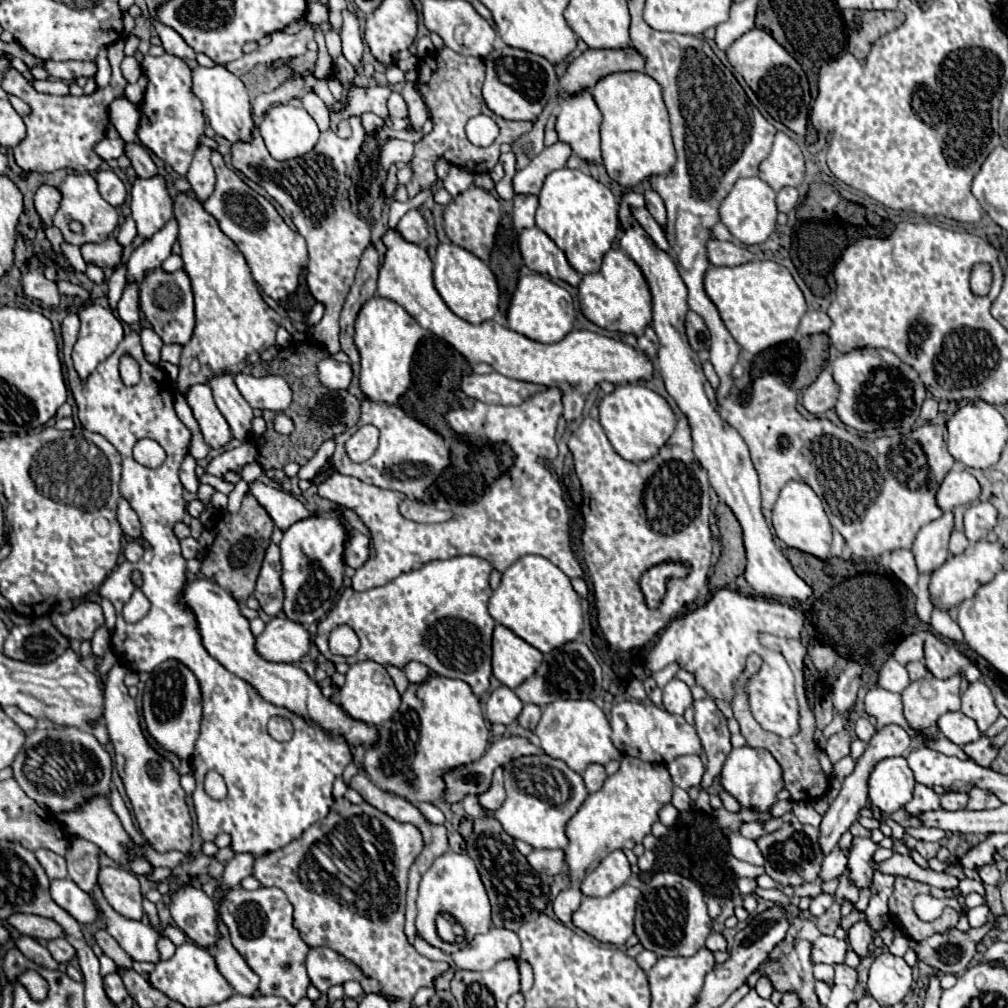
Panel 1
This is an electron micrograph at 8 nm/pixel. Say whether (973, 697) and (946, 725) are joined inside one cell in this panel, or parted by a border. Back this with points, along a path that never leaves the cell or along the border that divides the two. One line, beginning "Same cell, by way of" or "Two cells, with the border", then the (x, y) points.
Two cells, with the border (960, 710), (965, 715), (967, 715), (967, 717), (972, 717), (977, 722), (977, 725), (979, 726), (979, 729), (981, 730), (981, 733), (983, 735)

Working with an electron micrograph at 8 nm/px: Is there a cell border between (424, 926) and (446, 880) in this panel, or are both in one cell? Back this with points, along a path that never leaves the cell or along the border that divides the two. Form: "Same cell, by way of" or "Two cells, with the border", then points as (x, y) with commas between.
Same cell, by way of (428, 903)

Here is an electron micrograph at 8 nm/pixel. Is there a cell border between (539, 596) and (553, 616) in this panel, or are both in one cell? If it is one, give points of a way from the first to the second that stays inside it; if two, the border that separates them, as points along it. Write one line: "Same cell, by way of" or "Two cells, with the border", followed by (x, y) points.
Same cell, by way of (551, 617)

